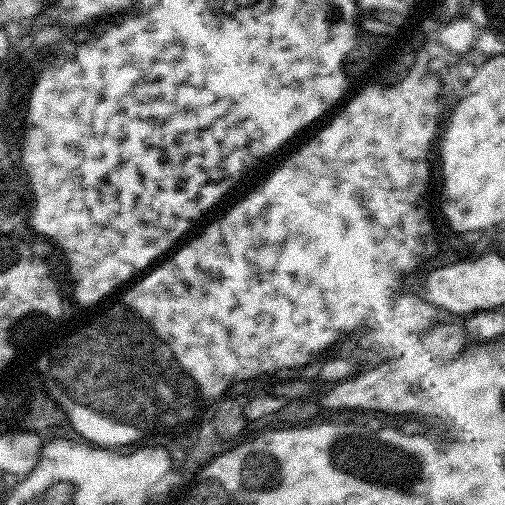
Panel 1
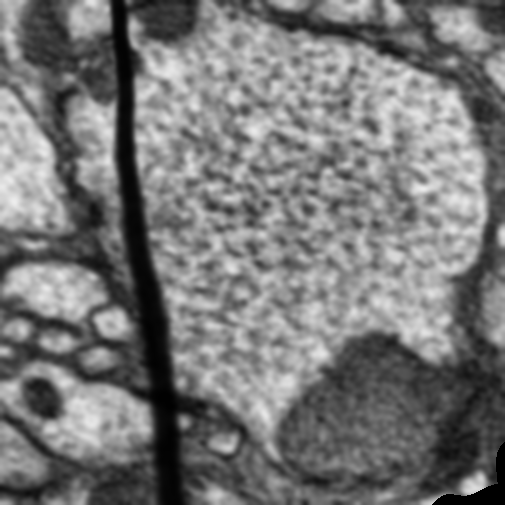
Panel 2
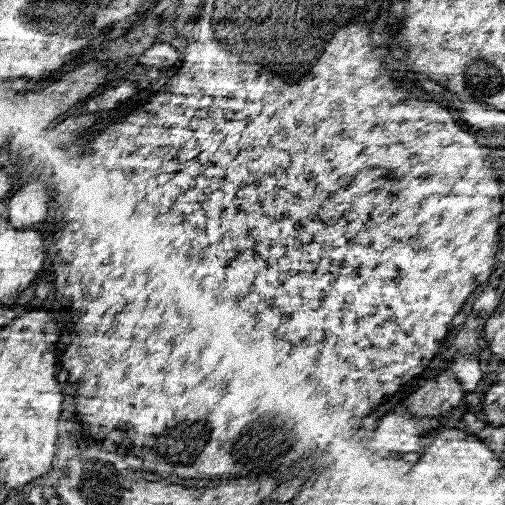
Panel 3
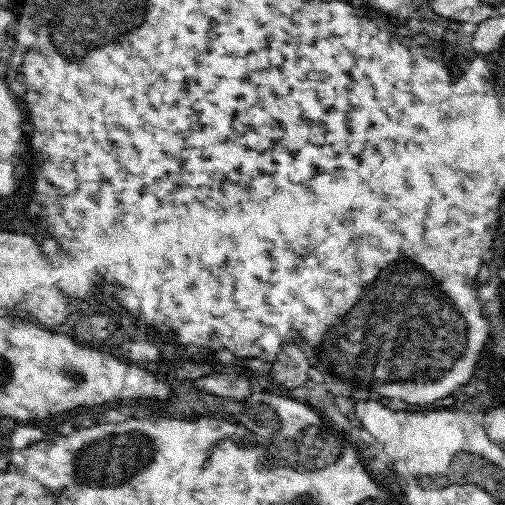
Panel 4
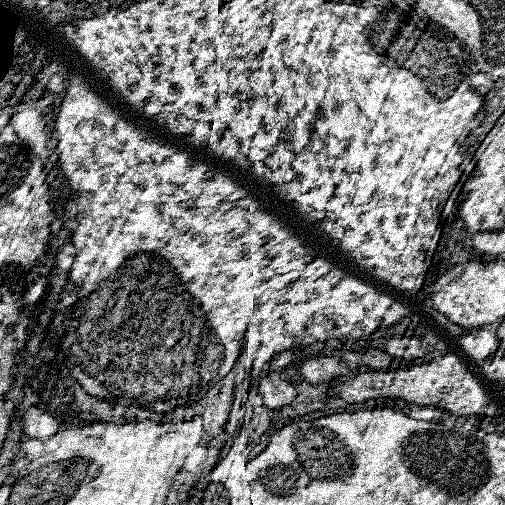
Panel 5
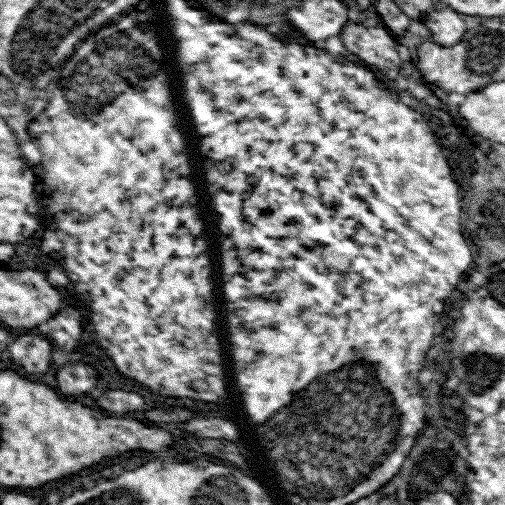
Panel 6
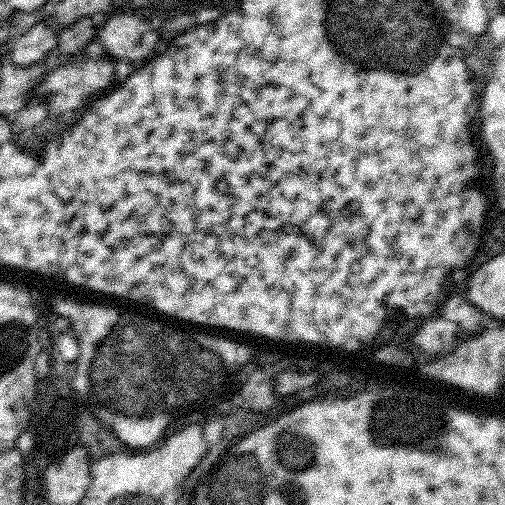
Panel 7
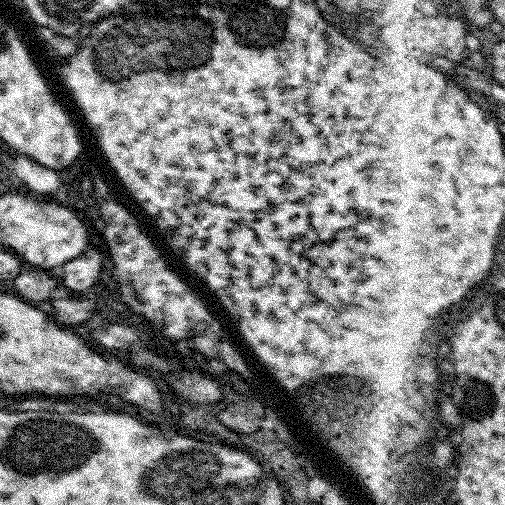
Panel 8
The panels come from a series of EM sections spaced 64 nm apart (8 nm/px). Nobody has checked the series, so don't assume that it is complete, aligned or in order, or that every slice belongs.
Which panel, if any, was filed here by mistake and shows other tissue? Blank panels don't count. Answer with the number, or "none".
none

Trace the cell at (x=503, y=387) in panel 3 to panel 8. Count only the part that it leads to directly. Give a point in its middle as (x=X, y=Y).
(x=476, y=10)

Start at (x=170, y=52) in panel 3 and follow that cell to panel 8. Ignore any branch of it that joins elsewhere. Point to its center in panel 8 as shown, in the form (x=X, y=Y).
(x=246, y=415)

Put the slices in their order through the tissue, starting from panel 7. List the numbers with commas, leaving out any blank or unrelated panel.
7, 1, 4, 6, 8, 5, 2, 3

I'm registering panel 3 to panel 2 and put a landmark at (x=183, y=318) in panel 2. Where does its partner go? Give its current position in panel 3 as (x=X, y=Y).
(x=168, y=173)

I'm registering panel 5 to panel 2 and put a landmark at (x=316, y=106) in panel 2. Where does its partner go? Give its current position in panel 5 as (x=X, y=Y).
(x=181, y=69)

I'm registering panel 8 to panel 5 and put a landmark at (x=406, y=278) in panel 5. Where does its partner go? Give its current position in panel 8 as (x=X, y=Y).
(x=122, y=230)

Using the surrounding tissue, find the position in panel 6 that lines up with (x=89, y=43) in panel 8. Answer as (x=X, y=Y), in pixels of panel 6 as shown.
(x=62, y=96)

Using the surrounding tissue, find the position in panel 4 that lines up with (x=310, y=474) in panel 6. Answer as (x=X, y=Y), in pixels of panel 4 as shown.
(x=401, y=370)

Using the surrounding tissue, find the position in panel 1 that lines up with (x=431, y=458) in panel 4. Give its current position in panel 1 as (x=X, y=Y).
(x=91, y=499)

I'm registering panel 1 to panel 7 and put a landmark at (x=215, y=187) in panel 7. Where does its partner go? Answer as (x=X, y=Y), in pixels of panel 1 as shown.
(x=216, y=145)

